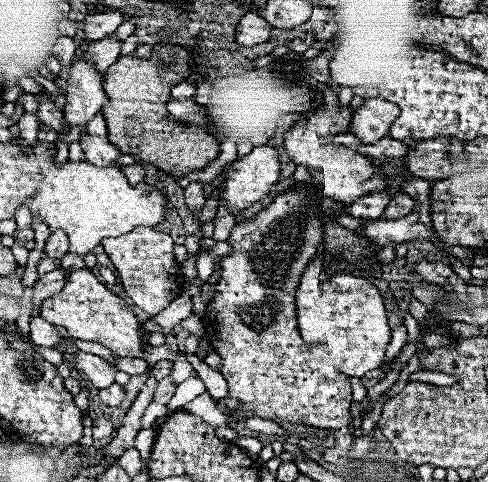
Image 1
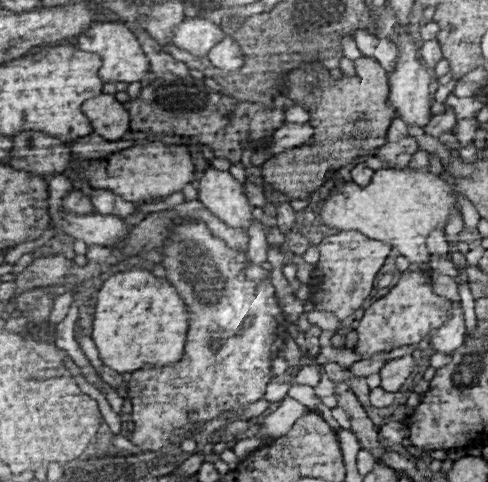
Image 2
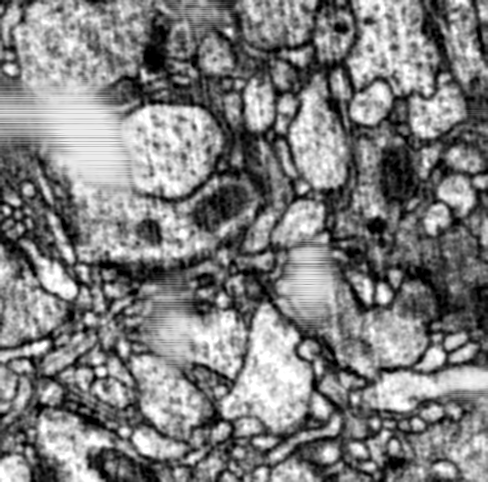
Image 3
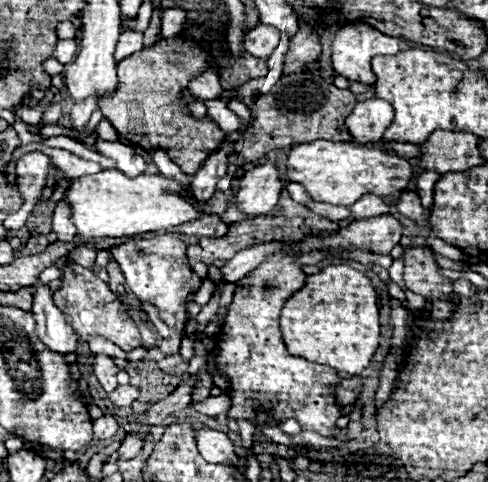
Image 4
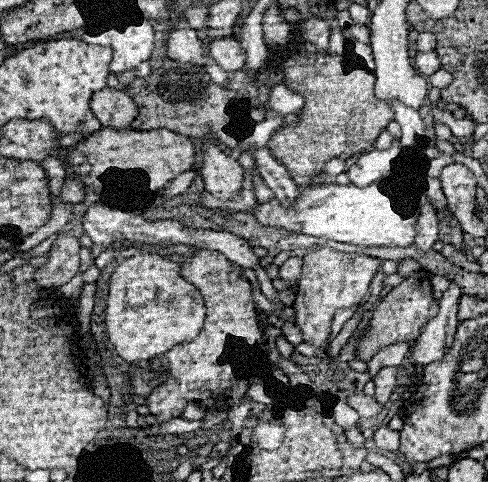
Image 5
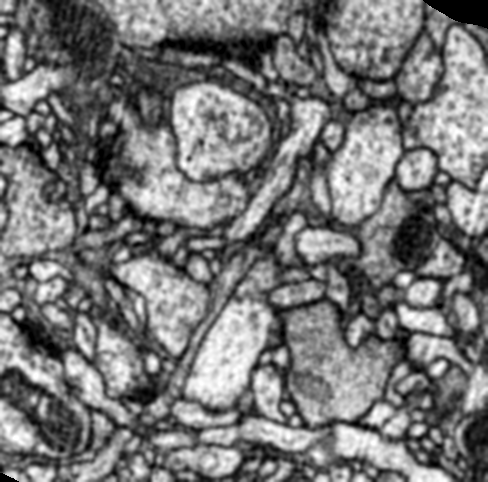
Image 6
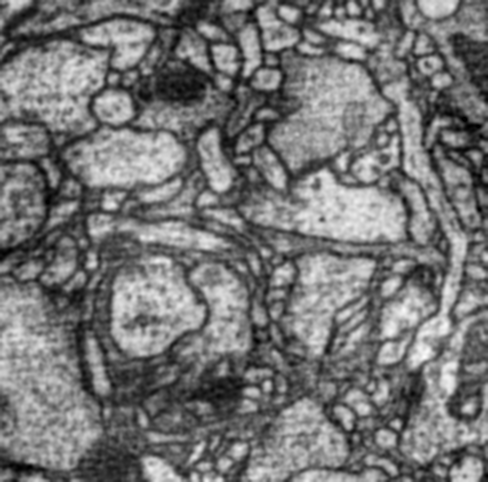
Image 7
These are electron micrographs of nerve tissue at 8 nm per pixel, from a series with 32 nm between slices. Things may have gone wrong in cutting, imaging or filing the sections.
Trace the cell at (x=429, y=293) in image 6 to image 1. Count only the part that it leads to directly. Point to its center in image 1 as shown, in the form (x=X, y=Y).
(x=252, y=31)

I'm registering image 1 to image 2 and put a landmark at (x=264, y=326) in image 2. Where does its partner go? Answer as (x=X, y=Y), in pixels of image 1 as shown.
(x=230, y=322)

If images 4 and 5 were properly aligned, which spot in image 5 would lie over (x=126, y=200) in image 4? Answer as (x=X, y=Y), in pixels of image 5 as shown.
(x=365, y=211)

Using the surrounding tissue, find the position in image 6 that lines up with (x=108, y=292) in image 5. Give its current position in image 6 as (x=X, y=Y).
(x=247, y=96)

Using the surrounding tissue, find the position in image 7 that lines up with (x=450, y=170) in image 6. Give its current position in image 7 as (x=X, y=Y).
(x=102, y=76)

